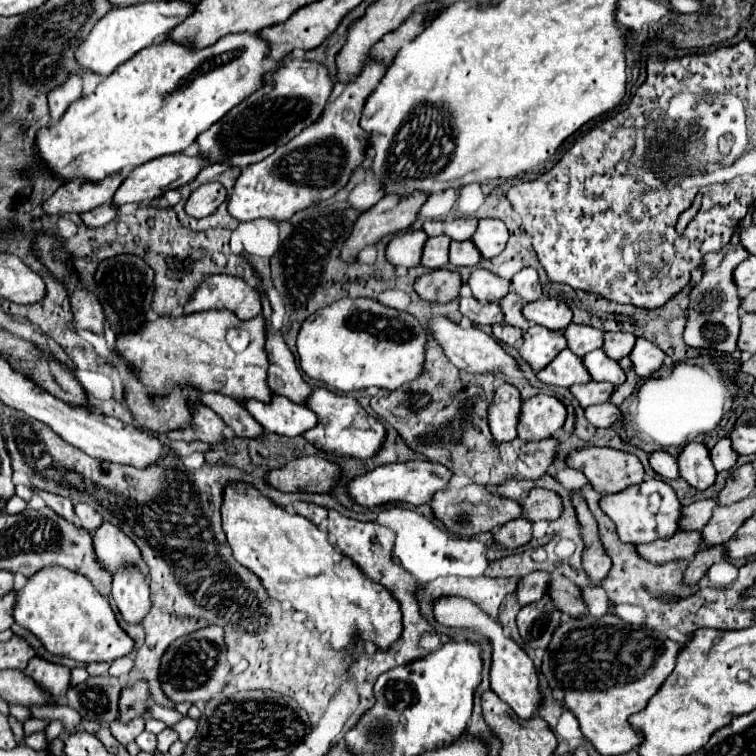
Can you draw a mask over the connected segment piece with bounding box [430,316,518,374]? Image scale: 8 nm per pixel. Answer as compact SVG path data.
M436 316L432 318L432 334L434 338L440 342L440 346L444 348L446 356L450 358L450 362L464 370L464 372L498 372L500 368L504 366L510 366L510 368L518 368L518 362L500 346L500 342L492 336L488 336L486 332L482 332L480 328L462 328L442 316Z

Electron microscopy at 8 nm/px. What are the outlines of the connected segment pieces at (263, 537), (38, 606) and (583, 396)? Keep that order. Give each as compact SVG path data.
M248 482L226 484L222 494L222 530L234 558L254 572L274 600L290 600L294 610L306 612L320 632L330 630L330 646L344 650L352 636L388 648L402 632L400 606L386 588L364 578L360 570L328 544L328 536L304 516L290 514Z
M52 566L52 568L42 568L40 572L36 572L36 576L32 576L28 584L20 590L20 604L16 604L14 608L14 620L20 626L28 628L32 634L36 634L42 640L44 648L48 648L48 652L66 656L84 664L112 662L120 656L130 654L134 648L134 640L118 626L116 616L108 604L108 598L100 596L100 592L92 586L92 582L86 576L68 572L66 568Z
M590 382L590 384L582 384L582 386L572 386L570 392L580 402L582 408L588 408L592 404L608 402L614 392L614 386L608 382Z

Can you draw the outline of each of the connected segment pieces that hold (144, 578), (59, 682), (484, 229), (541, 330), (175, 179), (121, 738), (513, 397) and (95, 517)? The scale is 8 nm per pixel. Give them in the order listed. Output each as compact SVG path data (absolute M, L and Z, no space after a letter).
M130 566L114 574L112 598L126 622L140 624L152 608L148 574L140 566Z
M34 656L26 666L28 676L32 676L42 688L46 688L54 698L62 698L70 688L70 668L52 664Z
M478 220L478 230L472 236L472 242L484 258L498 256L508 242L508 228L502 220Z
M530 326L524 334L524 344L520 346L520 356L530 362L538 372L546 368L554 356L566 348L566 338L562 330L548 330L544 326Z
M182 152L172 154L172 156L164 156L164 158L156 158L148 164L142 164L140 168L134 168L130 172L130 176L120 184L120 188L112 196L112 204L124 206L130 202L154 200L156 196L160 196L160 192L168 192L168 190L174 190L174 188L180 188L180 186L192 182L194 176L204 168L204 164L206 164L206 160L202 156L186 156Z
M130 720L128 724L114 722L114 724L110 726L110 730L112 730L114 738L116 738L120 744L126 746L126 744L134 742L140 732L144 732L144 720Z
M508 382L500 384L488 416L488 424L494 440L508 442L518 436L518 424L522 414L520 408L522 408L520 392Z
M84 502L74 504L74 510L76 510L78 518L80 518L80 526L82 528L94 532L102 524L102 514L96 508L92 508L90 504L84 504Z

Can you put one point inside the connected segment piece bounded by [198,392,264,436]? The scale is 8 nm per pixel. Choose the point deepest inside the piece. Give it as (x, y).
(232, 413)

